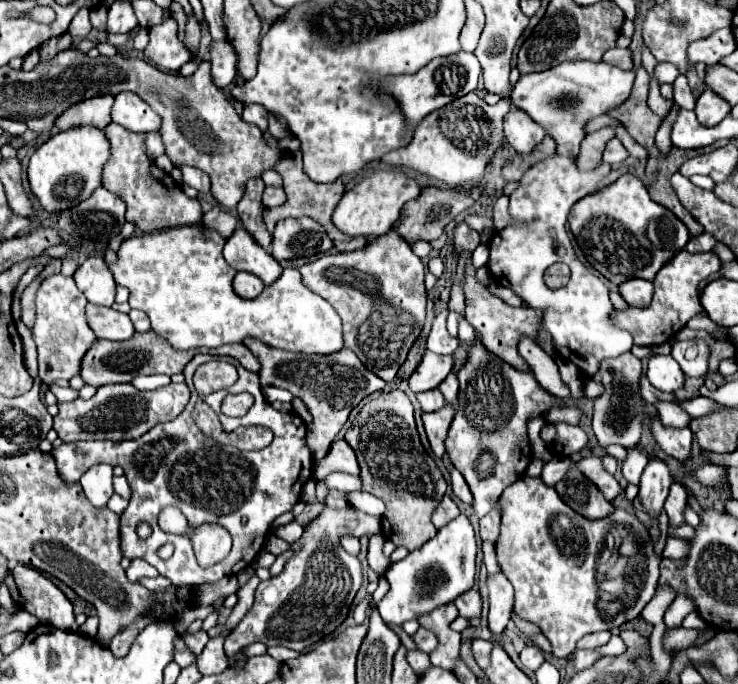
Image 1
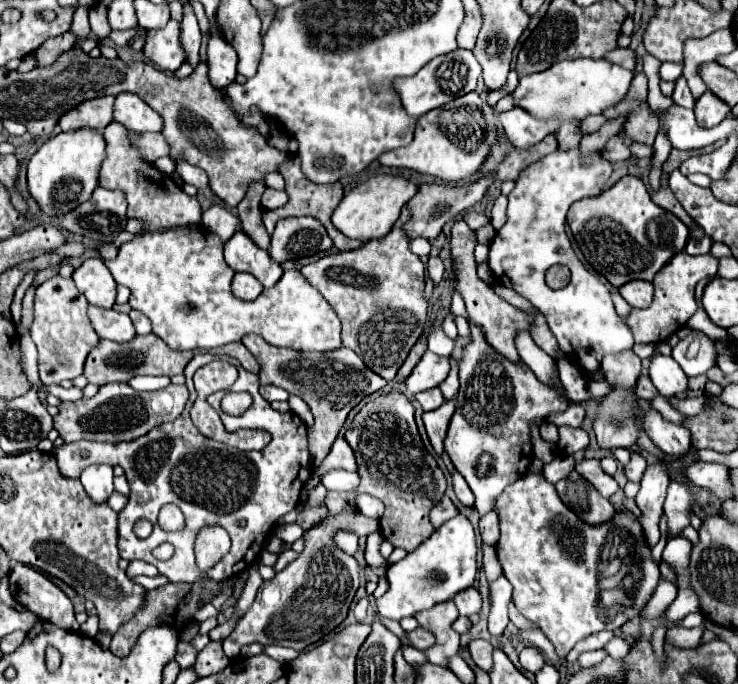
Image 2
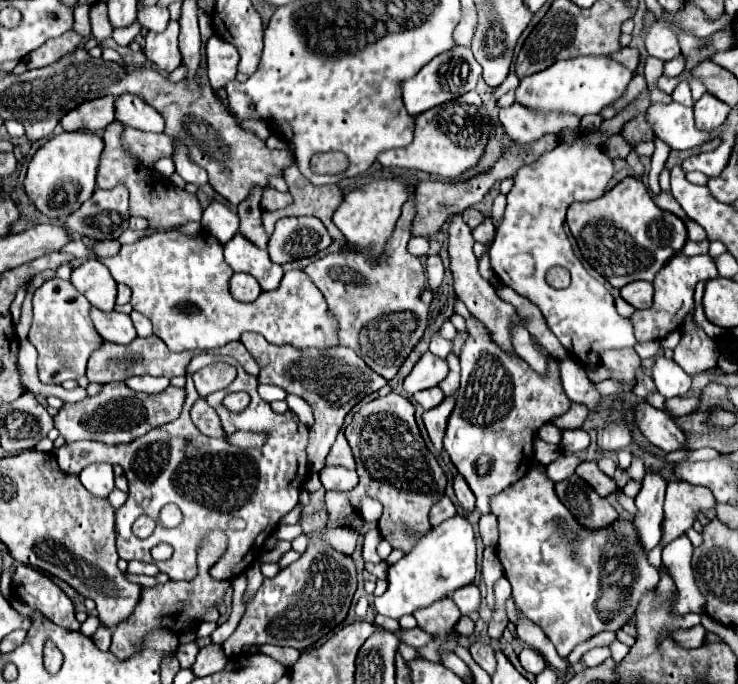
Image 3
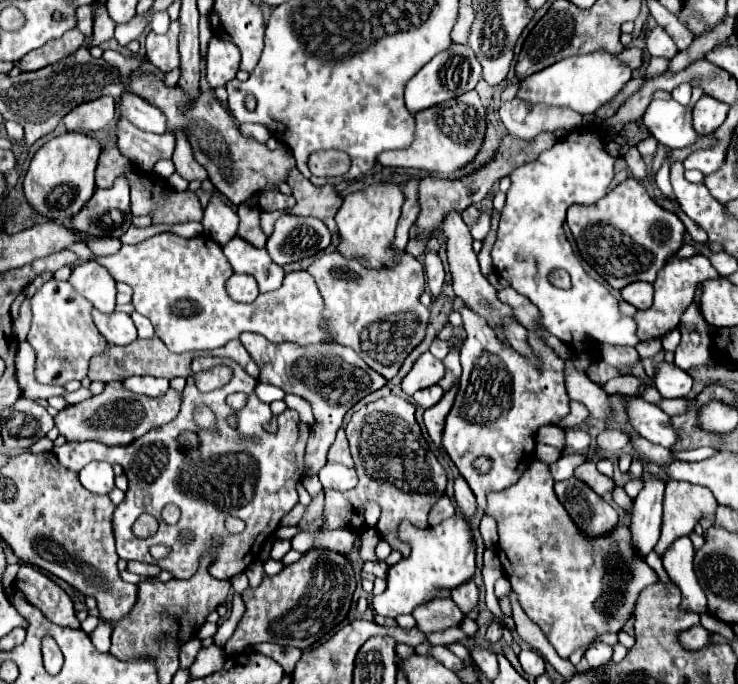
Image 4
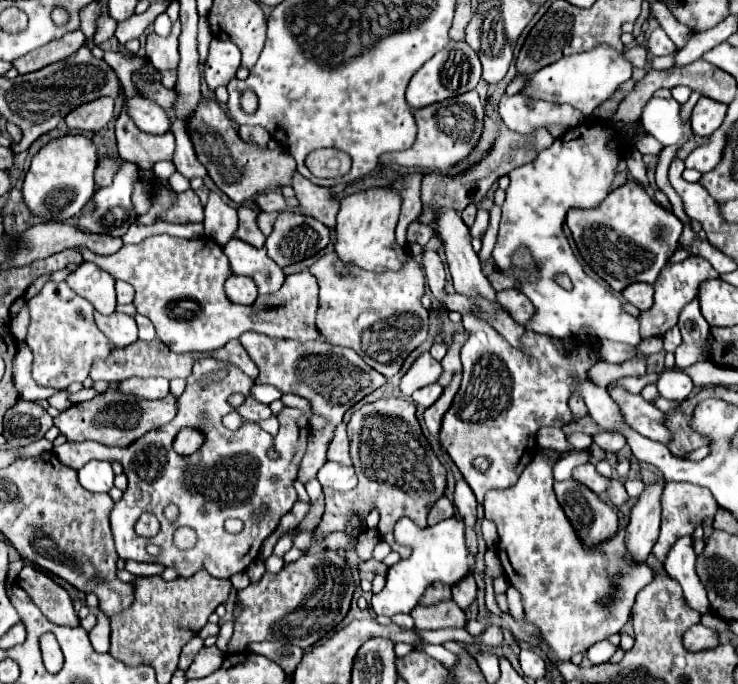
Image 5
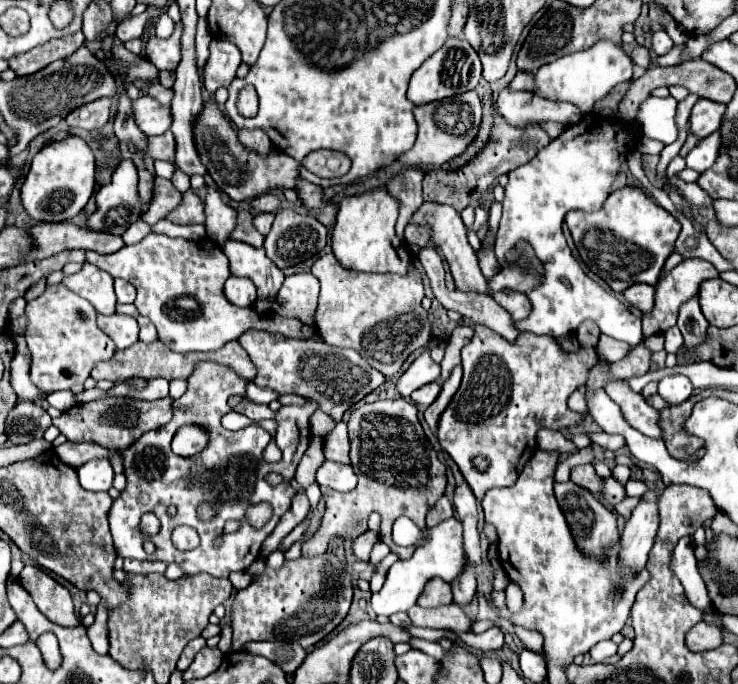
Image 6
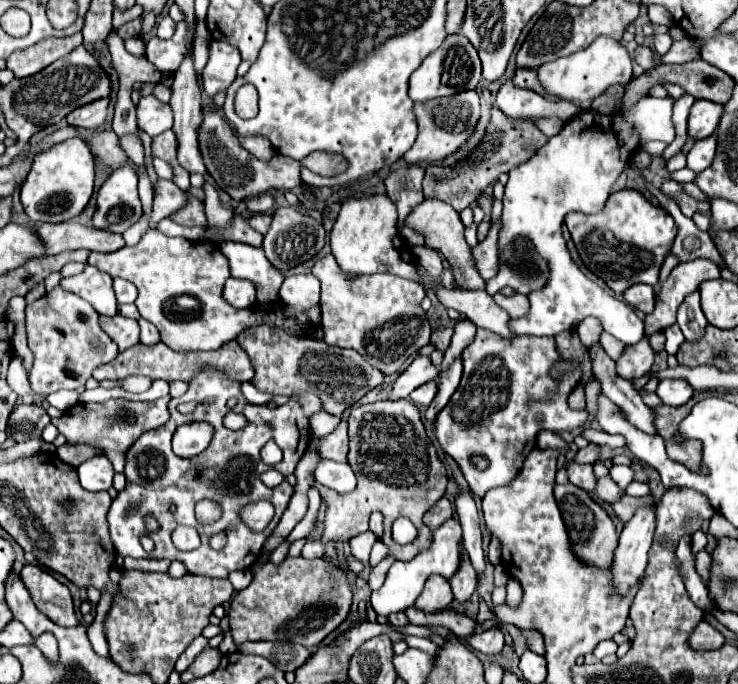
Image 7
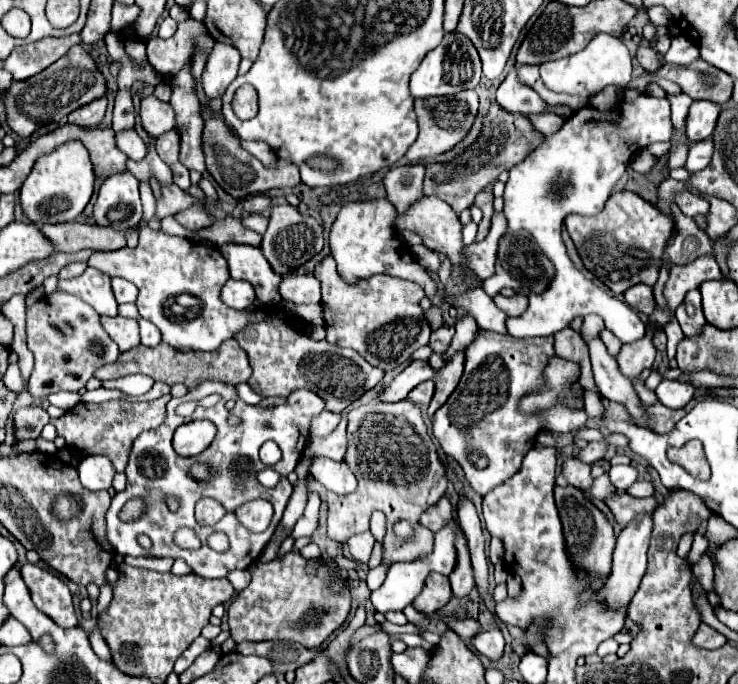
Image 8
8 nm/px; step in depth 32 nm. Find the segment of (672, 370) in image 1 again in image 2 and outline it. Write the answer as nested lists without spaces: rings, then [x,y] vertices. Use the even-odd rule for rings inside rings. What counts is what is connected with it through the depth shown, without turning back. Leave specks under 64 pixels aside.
[[[656,354],[650,364],[650,378],[658,392],[666,398],[672,398],[680,392],[688,390],[688,376],[678,366],[678,362],[670,356]]]

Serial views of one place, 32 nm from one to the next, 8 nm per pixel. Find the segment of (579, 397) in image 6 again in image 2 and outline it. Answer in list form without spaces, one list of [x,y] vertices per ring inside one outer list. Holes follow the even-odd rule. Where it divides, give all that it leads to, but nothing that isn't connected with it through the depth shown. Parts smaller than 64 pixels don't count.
[[[572,403],[567,410],[550,416],[548,420],[552,424],[556,424],[556,426],[572,426],[572,428],[576,428],[576,426],[582,424],[584,416],[586,416],[584,408],[580,404]]]

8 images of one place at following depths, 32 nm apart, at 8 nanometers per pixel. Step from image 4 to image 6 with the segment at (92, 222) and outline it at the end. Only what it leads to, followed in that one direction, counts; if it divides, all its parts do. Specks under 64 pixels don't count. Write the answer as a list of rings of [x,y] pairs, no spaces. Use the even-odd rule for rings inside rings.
[[[122,160],[108,184],[96,192],[96,212],[90,216],[88,226],[100,232],[124,234],[126,228],[142,216],[140,202],[136,200],[138,174],[132,160]]]

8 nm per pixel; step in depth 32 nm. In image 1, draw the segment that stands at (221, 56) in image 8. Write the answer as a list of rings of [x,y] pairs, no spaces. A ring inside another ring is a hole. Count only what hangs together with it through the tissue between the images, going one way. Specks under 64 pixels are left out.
[[[216,42],[210,44],[210,64],[212,64],[212,82],[218,88],[226,88],[236,78],[236,52],[232,44],[228,42]]]

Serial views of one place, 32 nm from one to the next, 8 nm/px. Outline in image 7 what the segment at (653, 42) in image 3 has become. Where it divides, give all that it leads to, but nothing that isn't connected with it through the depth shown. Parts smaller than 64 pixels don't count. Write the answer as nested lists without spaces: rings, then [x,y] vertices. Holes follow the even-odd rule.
[[[654,34],[654,50],[656,54],[666,54],[672,46],[672,38],[668,34]]]

